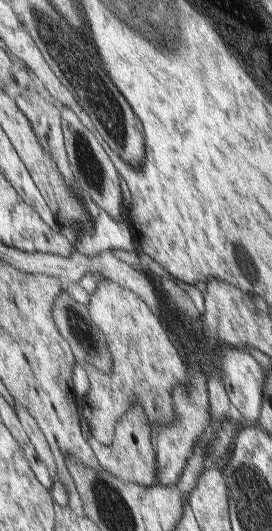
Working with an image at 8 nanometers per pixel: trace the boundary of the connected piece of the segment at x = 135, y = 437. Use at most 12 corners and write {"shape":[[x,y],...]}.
{"shape":[[143,405],[116,425],[103,455],[125,483],[158,483],[155,434]]}

